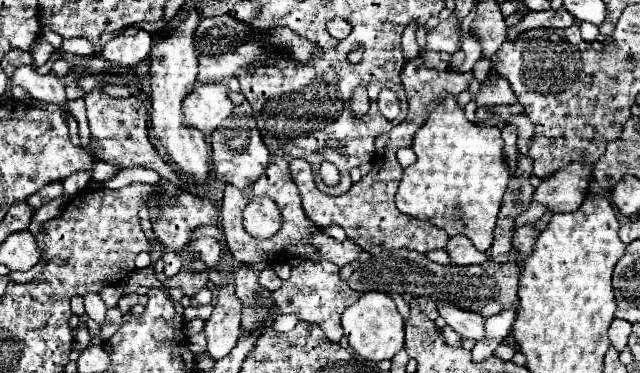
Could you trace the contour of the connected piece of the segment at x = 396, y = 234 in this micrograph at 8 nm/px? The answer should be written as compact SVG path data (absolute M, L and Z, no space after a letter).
M402 122L398 128L394 128L390 132L390 136L388 134L378 136L372 170L368 172L368 176L364 176L358 184L352 184L352 188L338 198L328 196L316 188L314 174L306 160L292 160L290 176L300 190L302 208L304 208L306 216L310 216L310 220L318 228L326 228L330 224L342 226L346 230L348 238L354 240L362 250L370 252L372 256L380 254L382 250L398 250L398 248L416 250L422 254L426 254L430 250L445 248L449 236L446 232L442 232L444 230L436 228L430 222L422 222L418 218L402 214L394 204L394 192L396 192L396 188L400 184L400 176L402 176L402 166L396 160L396 150L402 146L410 146L416 130L418 130L416 124Z

